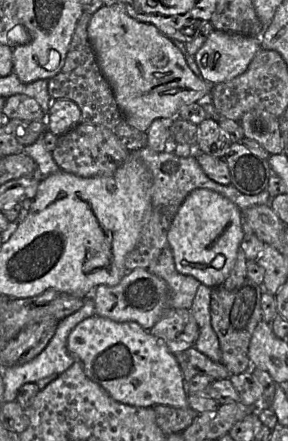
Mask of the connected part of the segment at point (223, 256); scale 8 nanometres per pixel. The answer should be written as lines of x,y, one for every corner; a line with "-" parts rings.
204,188
191,191
177,209
167,233
168,247
177,271
193,276
210,288
221,286
235,264
240,243
245,236
242,223
241,210
225,196

